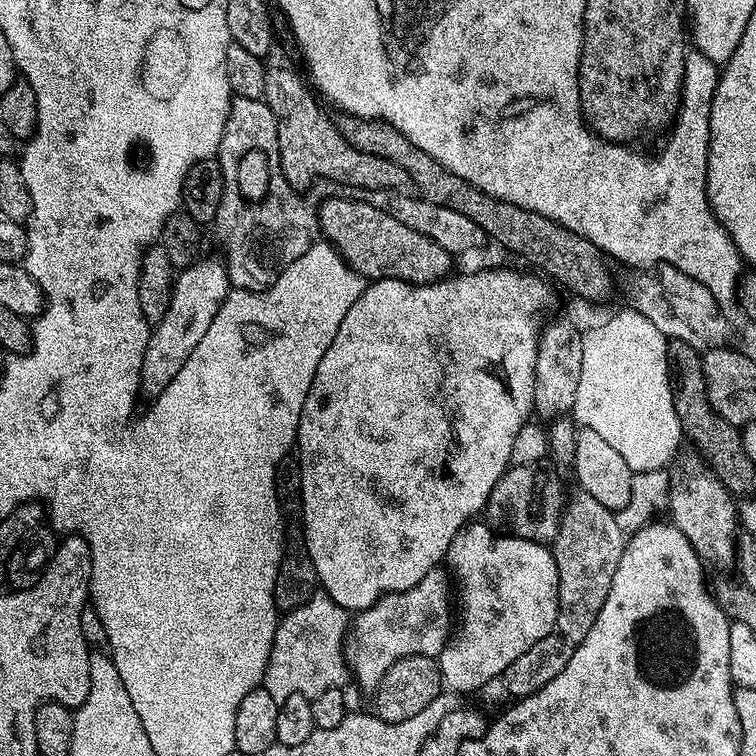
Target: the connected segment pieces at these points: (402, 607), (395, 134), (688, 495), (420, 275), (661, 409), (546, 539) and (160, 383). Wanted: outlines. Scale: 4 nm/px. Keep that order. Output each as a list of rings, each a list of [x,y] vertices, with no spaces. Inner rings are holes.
[[[443,567],[430,570],[418,586],[410,586],[410,590],[388,592],[377,598],[369,608],[355,613],[346,637],[344,659],[347,660],[351,675],[364,688],[379,689],[382,678],[395,664],[407,656],[439,657],[440,651],[448,645],[450,633],[454,628],[454,584],[449,573]]]
[[[344,114],[339,117],[338,127],[346,142],[350,142],[350,146],[366,154],[386,158],[394,162],[394,166],[402,166],[402,170],[406,170],[406,174],[414,178],[414,186],[420,199],[434,202],[434,206],[446,206],[446,210],[455,210],[457,214],[470,218],[470,222],[482,226],[485,237],[489,241],[497,240],[502,247],[517,252],[522,259],[529,260],[533,264],[531,265],[533,269],[544,273],[557,285],[560,283],[562,287],[569,288],[574,295],[581,296],[584,300],[611,298],[612,272],[608,269],[609,261],[600,248],[594,246],[594,242],[574,234],[574,230],[566,230],[566,226],[542,214],[522,210],[522,206],[502,202],[478,190],[478,186],[470,186],[466,178],[458,178],[458,174],[450,174],[446,166],[430,158],[430,154],[426,154],[424,150],[418,150],[418,146],[411,144],[392,124],[386,124],[383,120],[362,120],[359,116]]]
[[[701,466],[701,468],[694,469],[693,472],[680,472],[678,474],[676,472],[671,477],[671,493],[667,511],[670,515],[672,514],[670,516],[671,523],[675,524],[678,530],[682,530],[682,534],[686,534],[690,546],[694,546],[694,550],[705,565],[712,567],[713,564],[716,568],[735,569],[736,541],[738,539],[738,504],[733,493],[729,492],[728,488],[716,477],[713,471]]]
[[[332,196],[329,200],[318,204],[318,217],[323,239],[328,239],[327,243],[369,281],[401,280],[407,284],[432,284],[436,280],[445,279],[453,271],[453,253],[442,250],[442,246],[438,246],[434,238],[418,234],[418,230],[410,230],[410,226],[398,222],[398,218],[390,218],[390,214],[372,204],[367,204],[363,198],[347,200],[344,196]]]
[[[625,307],[625,312],[616,312],[609,318],[605,324],[600,324],[597,328],[592,328],[582,336],[582,379],[578,382],[578,398],[574,398],[574,406],[570,416],[576,421],[580,428],[589,428],[594,430],[594,434],[598,434],[607,444],[614,446],[614,450],[618,450],[618,454],[622,454],[622,459],[626,462],[626,466],[630,466],[633,473],[644,471],[658,471],[669,467],[672,455],[676,452],[676,447],[682,442],[682,431],[680,428],[678,414],[675,413],[674,398],[671,397],[671,378],[668,372],[668,337],[662,334],[662,330],[658,330],[658,326],[654,326],[654,322],[650,322],[650,318],[646,318],[643,314],[636,311],[635,308]]]
[[[543,463],[526,466],[512,464],[502,474],[502,478],[498,478],[494,490],[490,490],[490,498],[484,505],[483,515],[499,535],[522,538],[545,546],[551,545],[556,539],[564,513],[566,492],[564,496],[564,480],[555,472],[557,469],[544,467]]]
[[[197,259],[194,266],[179,269],[175,273],[172,296],[168,300],[166,314],[149,331],[148,345],[142,357],[147,368],[142,380],[142,388],[145,393],[149,392],[149,397],[159,396],[162,389],[168,384],[169,377],[160,376],[160,372],[175,373],[184,365],[186,358],[190,358],[194,346],[198,346],[198,342],[202,342],[202,334],[206,334],[206,330],[210,330],[216,312],[224,299],[228,297],[230,291],[228,269],[219,259],[204,259]]]

